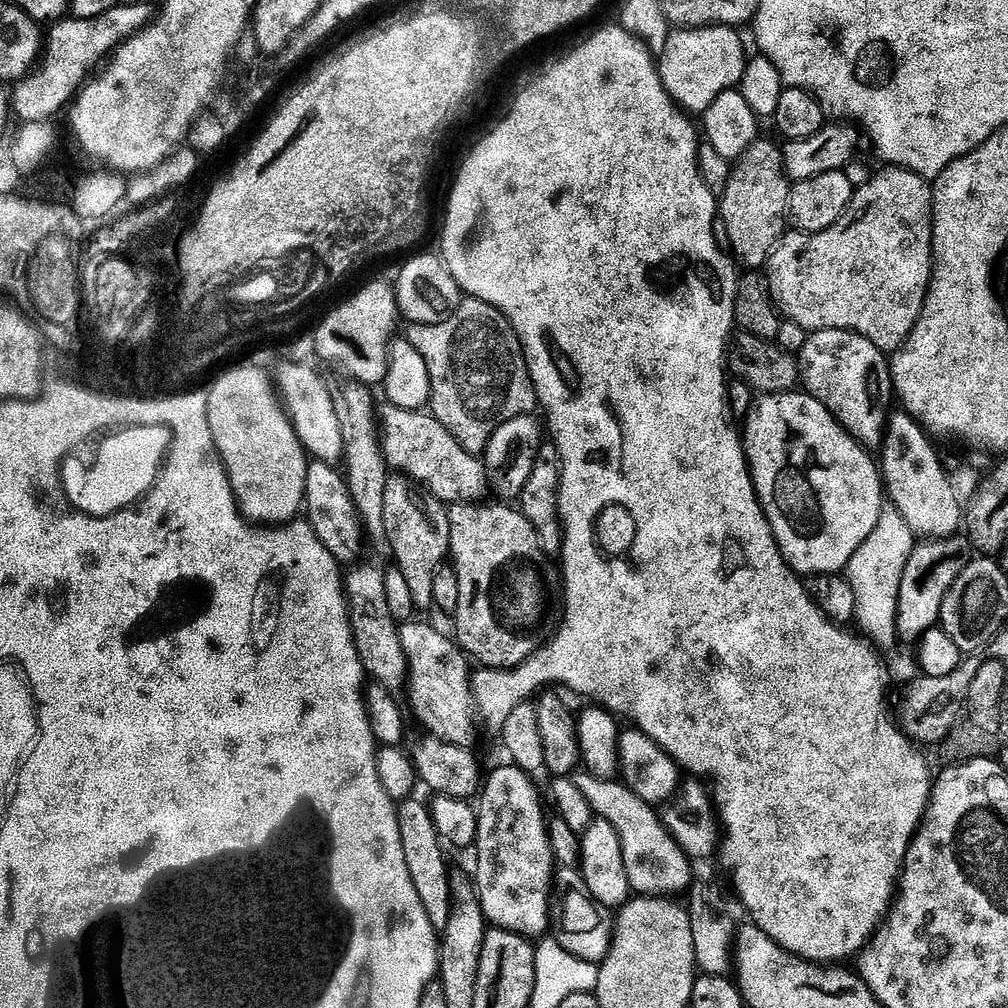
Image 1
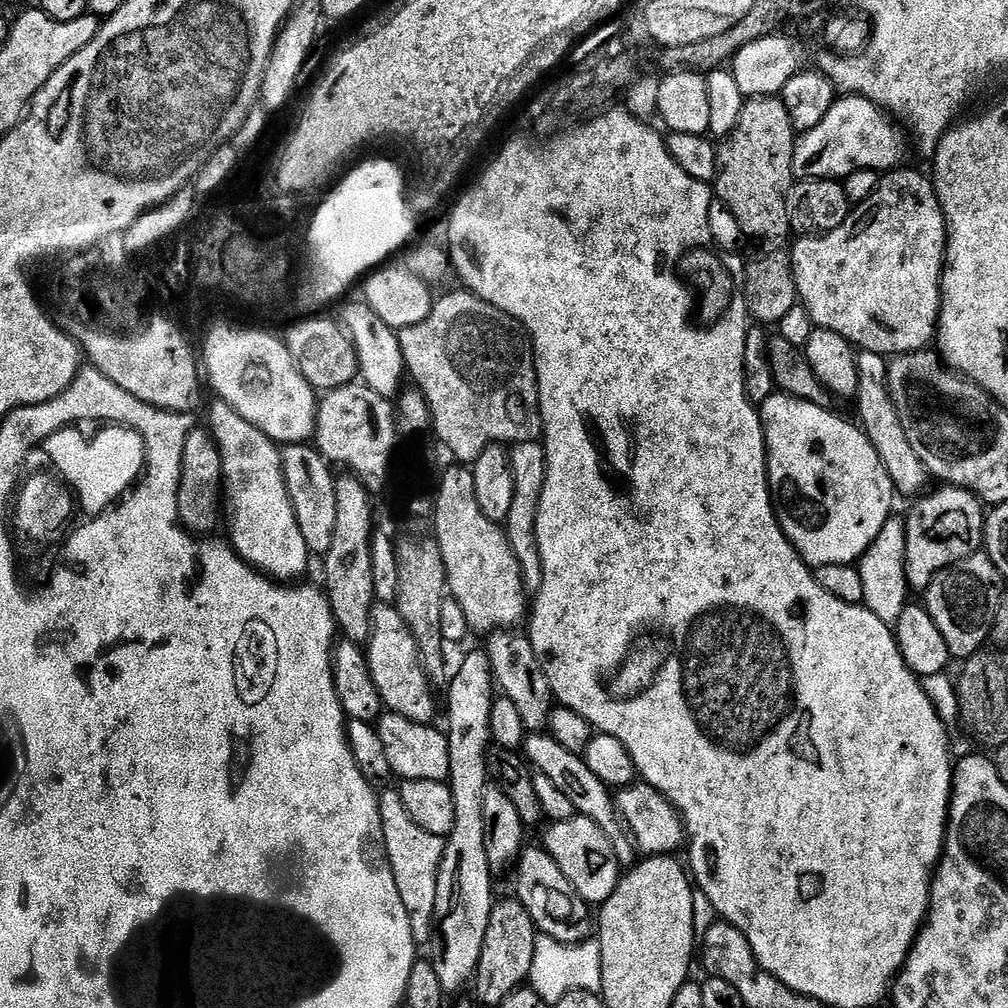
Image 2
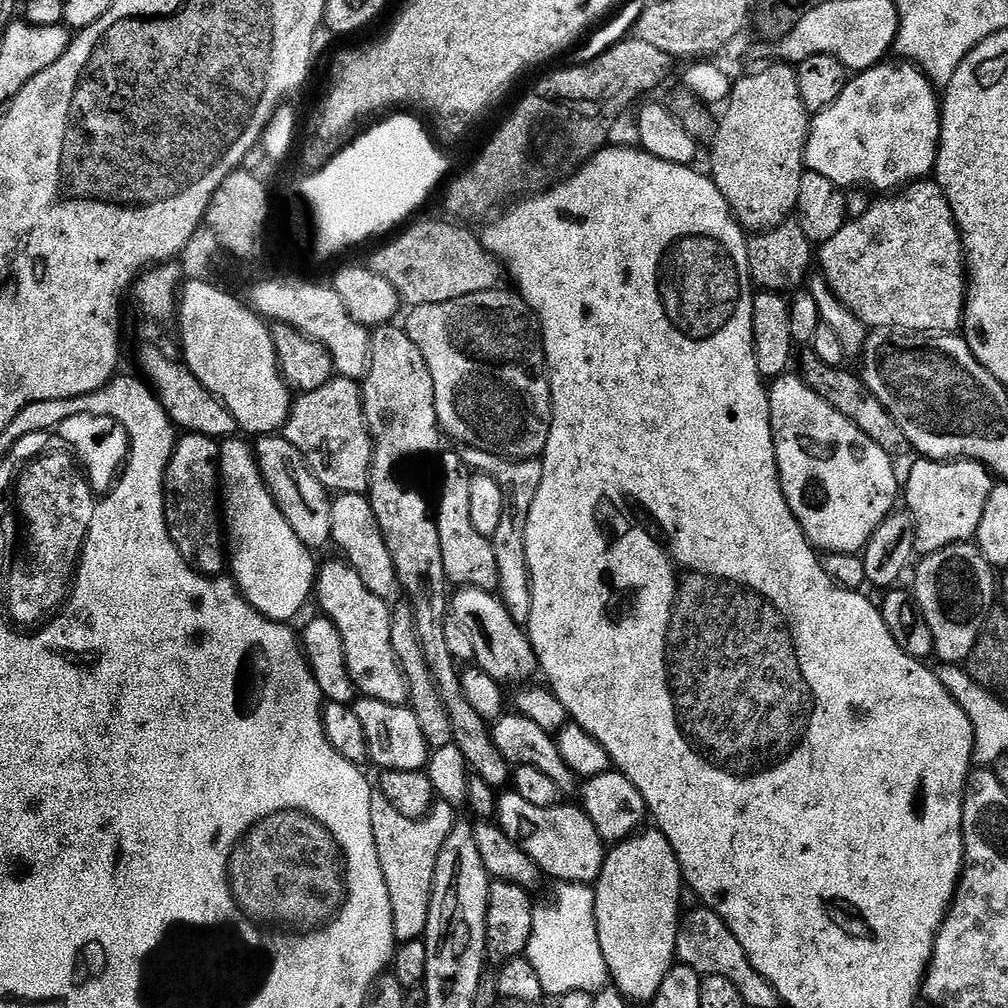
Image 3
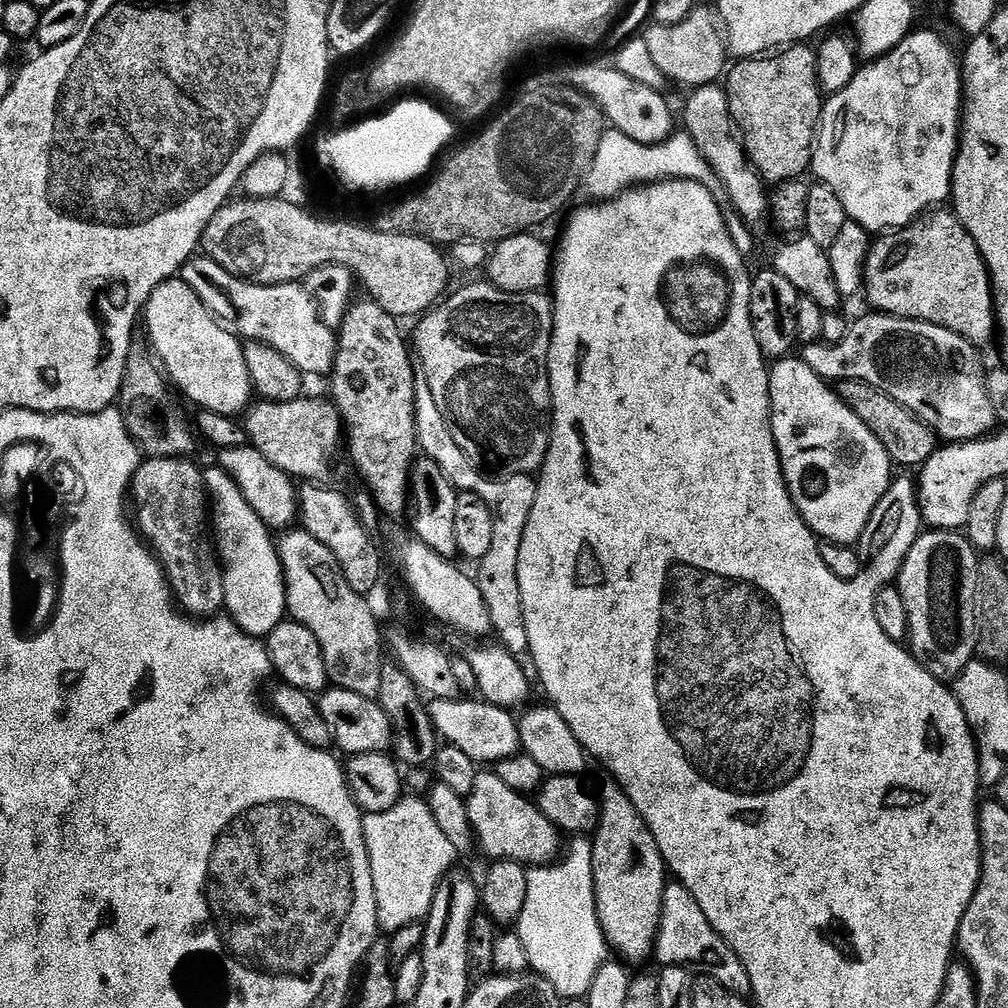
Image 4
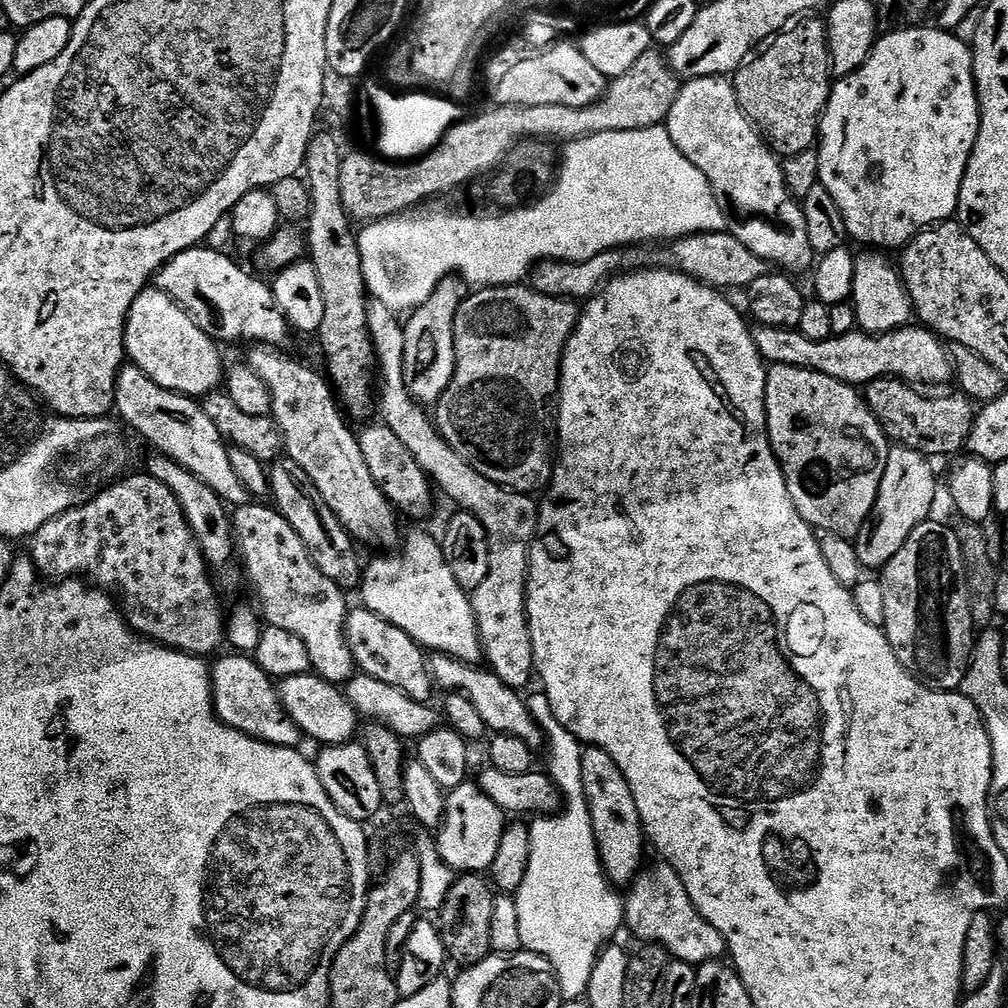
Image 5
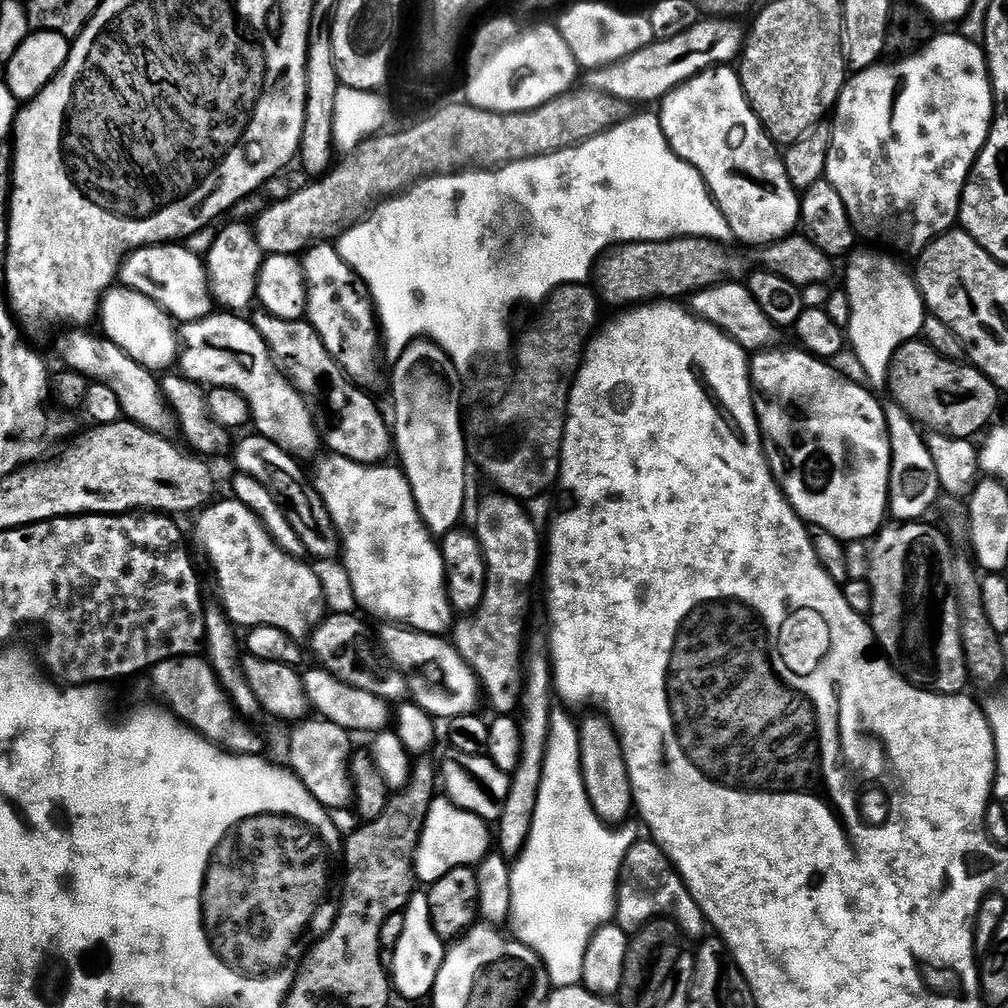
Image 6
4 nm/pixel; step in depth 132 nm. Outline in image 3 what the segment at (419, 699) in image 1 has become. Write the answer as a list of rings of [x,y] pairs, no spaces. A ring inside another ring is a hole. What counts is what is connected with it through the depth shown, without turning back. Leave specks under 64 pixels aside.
[[[340,558],[319,565],[314,596],[320,599],[320,608],[324,611],[321,613],[336,623],[344,640],[348,673],[357,693],[369,700],[381,700],[395,706],[407,705],[408,683],[404,681],[404,673],[392,654],[390,622],[393,609],[389,601],[374,595],[352,565]]]

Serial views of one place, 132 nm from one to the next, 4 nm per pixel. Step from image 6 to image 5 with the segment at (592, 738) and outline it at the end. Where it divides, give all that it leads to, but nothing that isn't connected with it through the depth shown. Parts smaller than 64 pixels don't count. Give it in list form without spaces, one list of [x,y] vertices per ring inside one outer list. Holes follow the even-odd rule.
[[[585,747],[582,754],[582,786],[584,797],[588,800],[590,822],[604,874],[613,885],[631,885],[645,863],[646,837],[638,806],[634,802],[634,794],[630,794],[630,786],[622,770],[618,770],[618,762],[614,762],[614,758],[606,754],[606,750]]]

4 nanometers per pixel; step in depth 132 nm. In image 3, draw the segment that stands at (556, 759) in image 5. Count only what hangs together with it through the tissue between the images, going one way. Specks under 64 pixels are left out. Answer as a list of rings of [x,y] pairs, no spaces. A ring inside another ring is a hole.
[[[561,883],[556,901],[532,914],[532,937],[526,959],[532,964],[541,989],[557,998],[572,992],[597,993],[609,983],[608,967],[598,946],[596,929],[596,894],[591,887]]]

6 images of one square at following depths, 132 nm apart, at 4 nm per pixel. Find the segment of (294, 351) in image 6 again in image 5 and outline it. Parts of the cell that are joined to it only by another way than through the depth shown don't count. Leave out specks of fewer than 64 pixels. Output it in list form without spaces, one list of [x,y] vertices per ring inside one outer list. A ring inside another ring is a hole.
[[[377,422],[369,428],[359,429],[358,439],[362,458],[366,458],[366,466],[370,466],[374,482],[378,482],[378,486],[386,499],[392,503],[393,508],[403,515],[405,512],[412,520],[426,519],[432,512],[434,486],[422,470],[422,466],[414,462],[414,454],[410,454],[410,450],[406,450],[406,446],[398,442],[398,434],[394,434],[394,430],[390,430],[387,424]]]

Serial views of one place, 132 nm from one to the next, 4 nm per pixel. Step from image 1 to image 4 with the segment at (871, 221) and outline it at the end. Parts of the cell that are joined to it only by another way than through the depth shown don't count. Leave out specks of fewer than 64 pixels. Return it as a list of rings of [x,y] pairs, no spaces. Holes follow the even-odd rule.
[[[932,210],[920,217],[919,220],[908,224],[905,228],[897,228],[895,232],[889,232],[881,235],[879,239],[871,245],[868,252],[867,260],[864,263],[863,276],[863,295],[868,295],[868,300],[873,304],[875,311],[880,314],[889,316],[901,316],[903,320],[925,320],[931,324],[942,326],[946,330],[954,330],[954,334],[958,334],[962,338],[966,338],[972,344],[983,346],[983,344],[993,343],[994,337],[998,332],[996,322],[996,302],[992,294],[992,280],[988,277],[988,267],[982,258],[982,254],[978,250],[978,246],[974,242],[974,238],[970,238],[970,234],[962,226],[962,222],[956,219],[956,213],[951,210]]]

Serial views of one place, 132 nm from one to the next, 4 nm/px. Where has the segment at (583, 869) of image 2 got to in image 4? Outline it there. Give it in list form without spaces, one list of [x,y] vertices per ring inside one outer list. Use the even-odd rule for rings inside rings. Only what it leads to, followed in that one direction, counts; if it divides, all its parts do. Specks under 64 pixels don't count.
[[[477,771],[474,790],[467,796],[466,803],[475,843],[489,856],[487,858],[489,861],[517,860],[519,864],[525,866],[547,866],[561,855],[562,833],[560,829],[554,827],[550,819],[543,816],[537,805],[527,795],[510,790],[510,786],[506,786],[506,782],[502,782],[502,778],[498,778],[495,771]]]

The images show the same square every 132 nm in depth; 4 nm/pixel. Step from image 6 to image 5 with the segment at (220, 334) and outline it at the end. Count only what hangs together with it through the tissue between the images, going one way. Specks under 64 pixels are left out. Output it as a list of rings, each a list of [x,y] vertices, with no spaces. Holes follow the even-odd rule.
[[[256,346],[251,350],[253,352],[246,357],[246,363],[260,375],[270,390],[270,416],[280,429],[287,459],[298,462],[298,466],[310,474],[314,486],[318,486],[318,494],[322,494],[323,503],[334,510],[353,541],[361,545],[373,544],[380,548],[376,550],[395,549],[402,540],[400,524],[396,521],[397,509],[386,499],[378,482],[374,482],[370,466],[366,466],[366,458],[362,458],[357,433],[348,429],[349,421],[331,383],[314,369],[283,356],[280,353],[283,351],[268,346]]]

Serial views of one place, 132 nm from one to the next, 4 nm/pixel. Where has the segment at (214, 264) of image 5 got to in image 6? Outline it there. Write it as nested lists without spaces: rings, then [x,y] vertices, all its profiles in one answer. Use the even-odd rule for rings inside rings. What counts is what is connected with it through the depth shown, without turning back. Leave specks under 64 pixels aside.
[[[173,242],[142,248],[123,265],[118,280],[123,287],[146,294],[146,298],[164,309],[173,321],[193,324],[196,320],[213,315],[214,293],[202,256],[184,247],[188,246]]]

